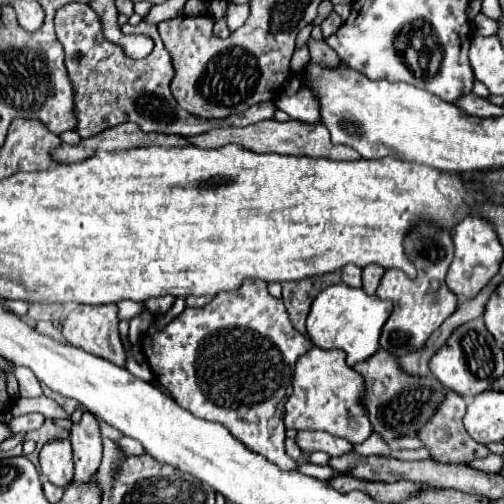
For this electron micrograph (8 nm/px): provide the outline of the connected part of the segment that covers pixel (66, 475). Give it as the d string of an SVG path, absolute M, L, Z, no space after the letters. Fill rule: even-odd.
M58 439L58 441L46 443L40 451L40 467L42 467L42 475L46 475L48 481L54 483L56 487L70 485L70 481L74 477L70 441Z

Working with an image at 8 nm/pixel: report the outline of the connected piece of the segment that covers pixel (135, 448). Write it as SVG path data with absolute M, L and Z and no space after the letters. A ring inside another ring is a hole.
M122 435L122 437L116 441L116 444L118 445L118 449L128 457L144 453L144 448L139 441L125 435Z

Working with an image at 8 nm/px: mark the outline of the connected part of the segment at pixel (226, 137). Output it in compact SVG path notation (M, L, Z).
M274 119L268 121L260 121L256 125L250 127L222 127L222 129L210 129L206 133L200 135L192 135L188 137L190 145L202 147L202 149L218 149L224 145L240 145L248 151L254 153L280 153L280 155L296 155L296 157L326 157L326 159L334 159L334 161L352 161L358 159L360 155L346 147L346 145L334 145L330 141L330 133L322 123L314 123L314 127L310 127L308 123L298 123L298 121L286 121L286 123L278 123Z

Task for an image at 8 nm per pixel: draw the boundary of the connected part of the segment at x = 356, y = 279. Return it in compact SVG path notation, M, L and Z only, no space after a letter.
M346 265L342 269L342 281L346 285L352 285L352 287L360 287L362 285L362 269L356 267L356 265Z

